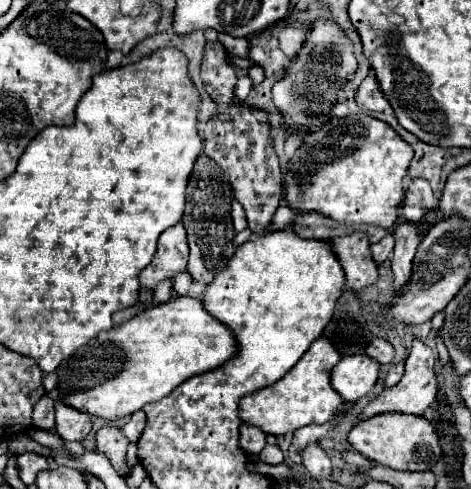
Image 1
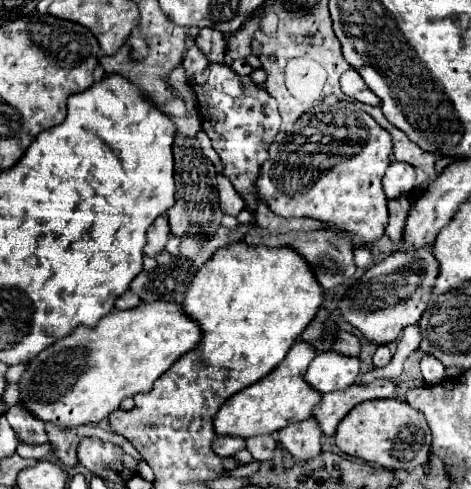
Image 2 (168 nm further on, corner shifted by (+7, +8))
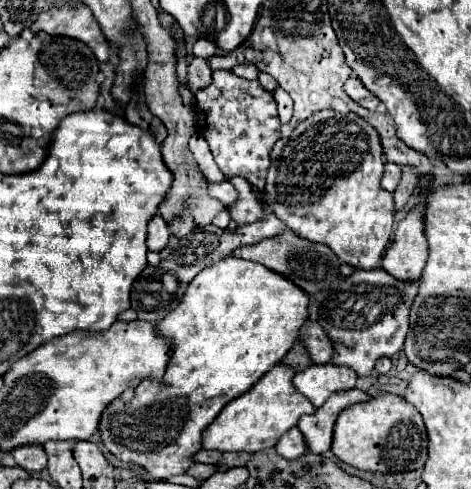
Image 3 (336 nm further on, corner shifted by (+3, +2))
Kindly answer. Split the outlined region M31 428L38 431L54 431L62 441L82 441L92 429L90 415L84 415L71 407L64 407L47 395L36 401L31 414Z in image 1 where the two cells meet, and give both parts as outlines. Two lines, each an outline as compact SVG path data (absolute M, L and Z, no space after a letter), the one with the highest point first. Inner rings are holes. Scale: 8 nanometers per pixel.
M43 395L40 400L36 401L31 414L31 428L38 431L54 431L56 422L56 401Z
M55 403L56 422L54 433L62 441L82 441L92 429L90 415L84 415L71 407L64 407L63 403Z

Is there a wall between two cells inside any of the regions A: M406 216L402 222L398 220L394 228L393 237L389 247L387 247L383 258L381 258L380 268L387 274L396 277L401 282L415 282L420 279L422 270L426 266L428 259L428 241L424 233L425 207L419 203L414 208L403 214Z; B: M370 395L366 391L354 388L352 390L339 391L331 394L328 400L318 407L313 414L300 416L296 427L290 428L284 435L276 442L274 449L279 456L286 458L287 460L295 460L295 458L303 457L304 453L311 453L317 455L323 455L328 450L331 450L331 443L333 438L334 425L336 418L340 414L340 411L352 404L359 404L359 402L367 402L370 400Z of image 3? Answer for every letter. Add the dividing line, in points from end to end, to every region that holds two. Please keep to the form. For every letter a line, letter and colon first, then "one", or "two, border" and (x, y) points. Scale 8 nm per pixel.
A: one
B: two, border (297, 426), (297, 429), (303, 435), (308, 451)

